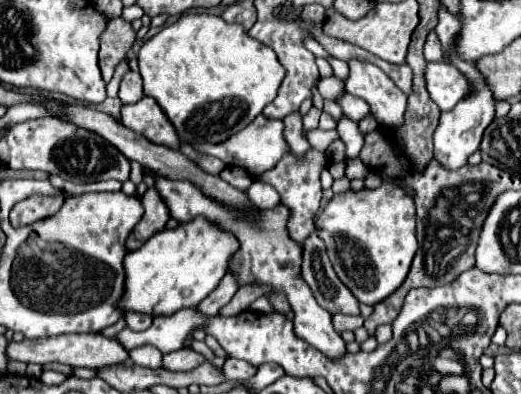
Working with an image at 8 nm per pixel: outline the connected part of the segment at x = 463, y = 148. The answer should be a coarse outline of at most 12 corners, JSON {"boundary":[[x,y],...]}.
{"boundary":[[452,57],[476,91],[442,113],[434,159],[460,169],[480,149],[494,97],[474,63]]}

